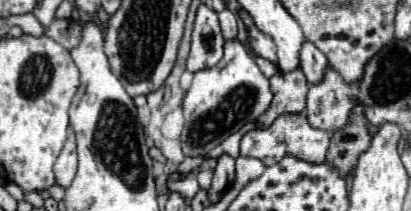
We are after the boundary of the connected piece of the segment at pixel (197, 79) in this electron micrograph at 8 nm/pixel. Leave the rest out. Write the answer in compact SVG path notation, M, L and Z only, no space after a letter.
M226 41L222 61L212 67L194 73L192 87L188 89L182 109L186 117L186 129L182 131L180 145L184 155L198 157L208 155L218 147L228 135L236 133L242 125L256 121L272 103L272 91L268 79L262 75L260 67L238 41Z

